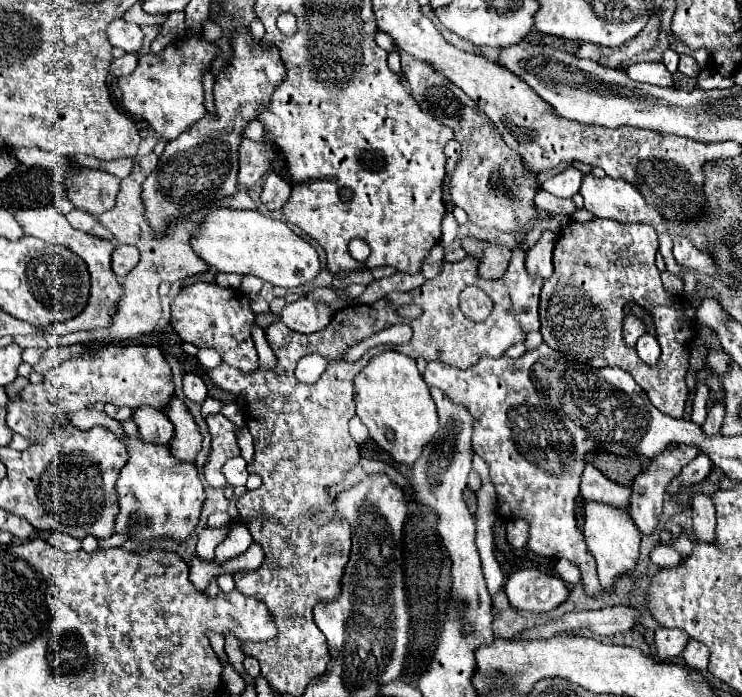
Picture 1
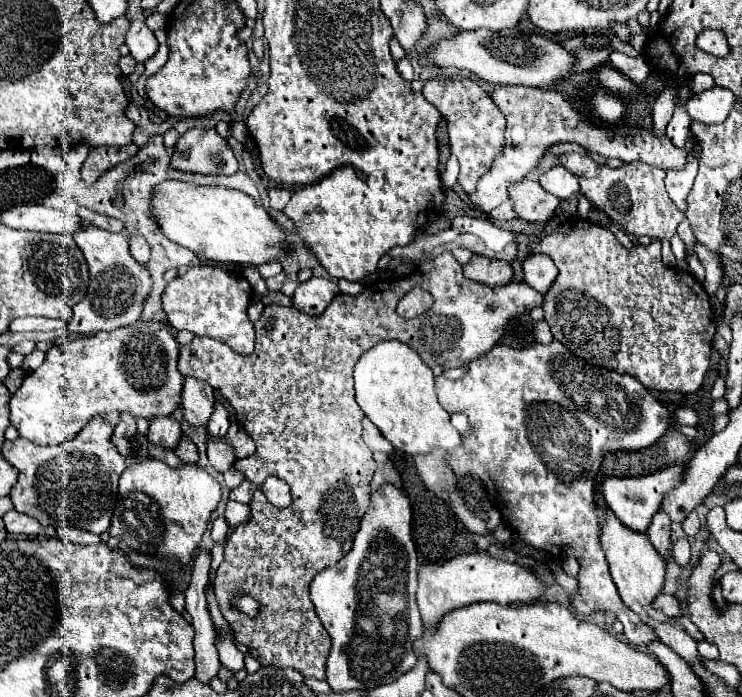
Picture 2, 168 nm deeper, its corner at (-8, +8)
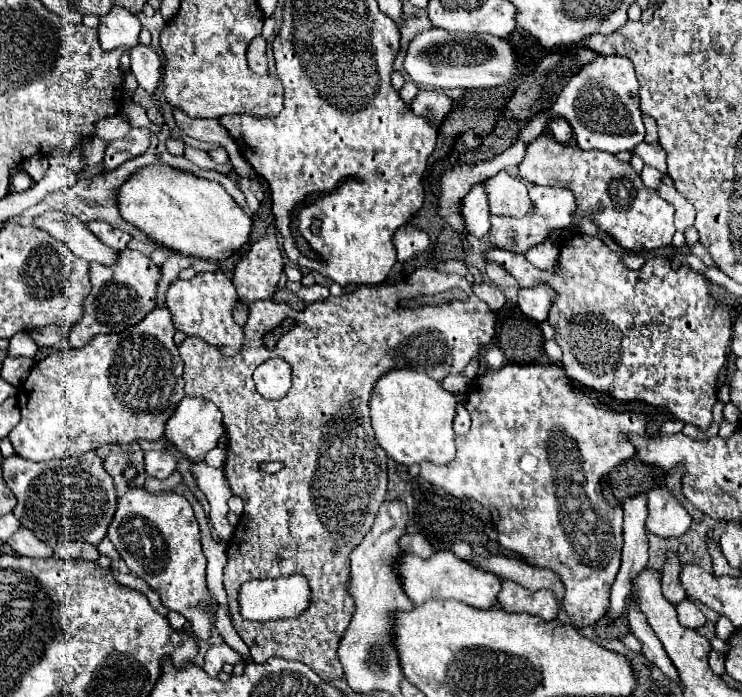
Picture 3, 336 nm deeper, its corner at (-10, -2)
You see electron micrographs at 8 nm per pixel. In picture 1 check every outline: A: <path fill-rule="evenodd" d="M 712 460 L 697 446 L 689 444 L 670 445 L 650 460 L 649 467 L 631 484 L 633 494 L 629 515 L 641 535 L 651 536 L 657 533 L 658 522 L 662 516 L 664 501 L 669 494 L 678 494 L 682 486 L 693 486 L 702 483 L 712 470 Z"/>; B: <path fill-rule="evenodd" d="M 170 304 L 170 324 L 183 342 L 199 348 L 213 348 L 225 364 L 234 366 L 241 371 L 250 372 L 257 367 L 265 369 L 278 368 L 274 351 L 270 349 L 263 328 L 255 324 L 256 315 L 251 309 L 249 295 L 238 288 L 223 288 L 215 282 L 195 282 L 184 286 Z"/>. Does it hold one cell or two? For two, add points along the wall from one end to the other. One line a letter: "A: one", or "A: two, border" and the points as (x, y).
A: two, border (701, 453), (694, 457), (667, 484), (665, 489), (668, 494)
B: two, border (254, 324), (250, 327), (250, 335), (256, 350), (259, 366)

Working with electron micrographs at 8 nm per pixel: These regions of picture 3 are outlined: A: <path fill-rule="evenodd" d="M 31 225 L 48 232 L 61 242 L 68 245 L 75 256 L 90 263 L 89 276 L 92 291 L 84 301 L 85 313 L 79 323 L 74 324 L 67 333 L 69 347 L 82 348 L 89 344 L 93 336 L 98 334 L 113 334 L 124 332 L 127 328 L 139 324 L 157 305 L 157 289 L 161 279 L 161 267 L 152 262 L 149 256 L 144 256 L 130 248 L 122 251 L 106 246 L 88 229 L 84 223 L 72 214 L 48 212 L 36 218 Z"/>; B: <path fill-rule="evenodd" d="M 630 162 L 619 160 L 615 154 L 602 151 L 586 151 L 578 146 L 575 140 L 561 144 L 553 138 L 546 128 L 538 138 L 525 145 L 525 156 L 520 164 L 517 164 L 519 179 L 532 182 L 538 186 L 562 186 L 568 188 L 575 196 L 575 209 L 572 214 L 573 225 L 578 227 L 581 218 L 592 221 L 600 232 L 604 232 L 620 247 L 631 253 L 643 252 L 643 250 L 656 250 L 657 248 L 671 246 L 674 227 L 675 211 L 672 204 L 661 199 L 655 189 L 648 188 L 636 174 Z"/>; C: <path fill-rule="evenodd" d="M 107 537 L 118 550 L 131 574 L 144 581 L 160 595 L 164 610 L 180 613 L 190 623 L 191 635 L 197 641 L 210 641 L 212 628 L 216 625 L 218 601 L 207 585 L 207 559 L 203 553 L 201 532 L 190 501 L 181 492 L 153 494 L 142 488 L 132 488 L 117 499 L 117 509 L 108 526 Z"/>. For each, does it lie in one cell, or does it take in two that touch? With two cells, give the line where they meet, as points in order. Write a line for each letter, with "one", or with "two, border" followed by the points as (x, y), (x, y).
A: two, border (120, 251), (114, 264), (90, 263)
B: one
C: one

